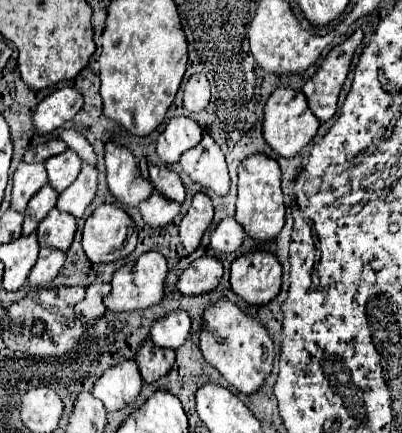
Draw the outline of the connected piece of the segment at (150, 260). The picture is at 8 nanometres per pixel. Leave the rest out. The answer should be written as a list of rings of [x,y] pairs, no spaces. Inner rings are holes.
[[[146,252],[136,262],[124,264],[112,278],[112,292],[104,298],[104,304],[112,312],[134,312],[146,310],[154,304],[160,304],[164,298],[164,280],[168,276],[166,258],[158,252]]]

